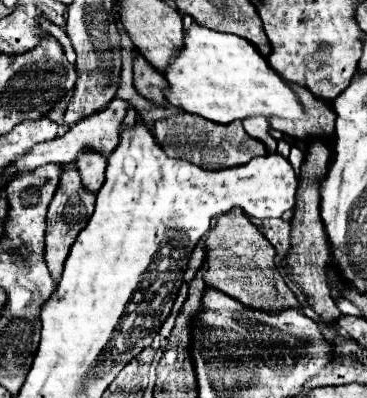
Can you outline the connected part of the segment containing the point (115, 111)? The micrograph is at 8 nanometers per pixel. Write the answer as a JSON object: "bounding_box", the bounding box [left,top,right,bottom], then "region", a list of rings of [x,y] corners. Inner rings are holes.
{"bounding_box":[21,98,127,172],"region":[[[113,98],[113,102],[109,102],[109,106],[105,110],[99,110],[97,114],[91,114],[89,118],[83,118],[81,122],[77,122],[77,126],[73,126],[65,134],[57,136],[53,142],[45,142],[41,146],[35,146],[25,156],[25,162],[21,162],[21,170],[31,172],[37,166],[43,166],[43,164],[49,164],[49,162],[75,164],[81,152],[97,152],[97,154],[109,156],[113,152],[113,146],[117,146],[117,132],[119,132],[119,126],[121,126],[123,118],[125,118],[125,112],[127,112],[127,102],[121,100],[121,98]]]}

